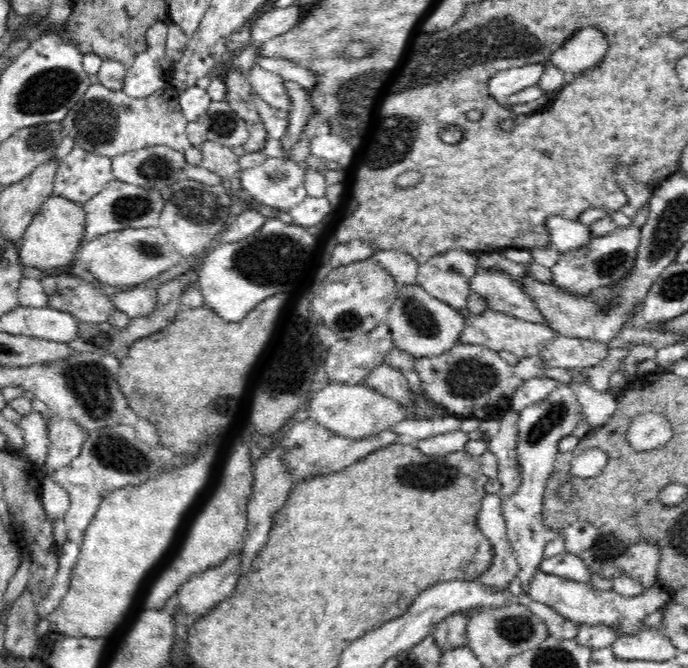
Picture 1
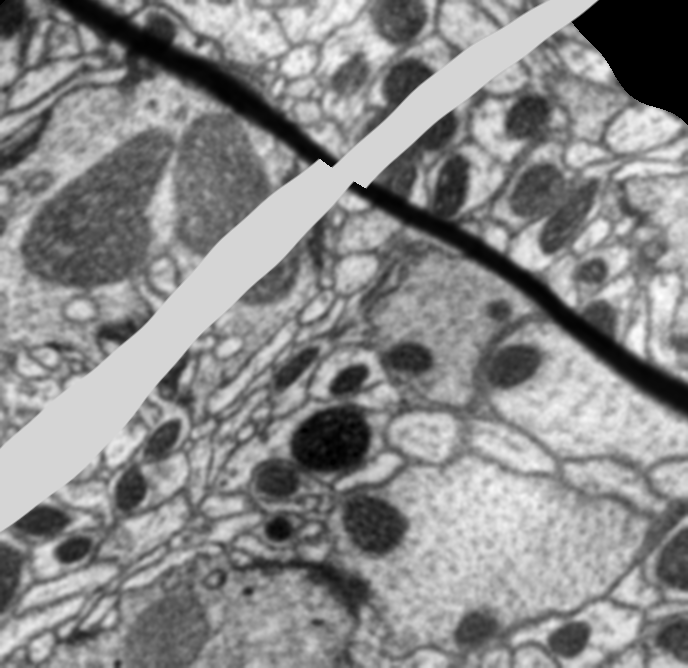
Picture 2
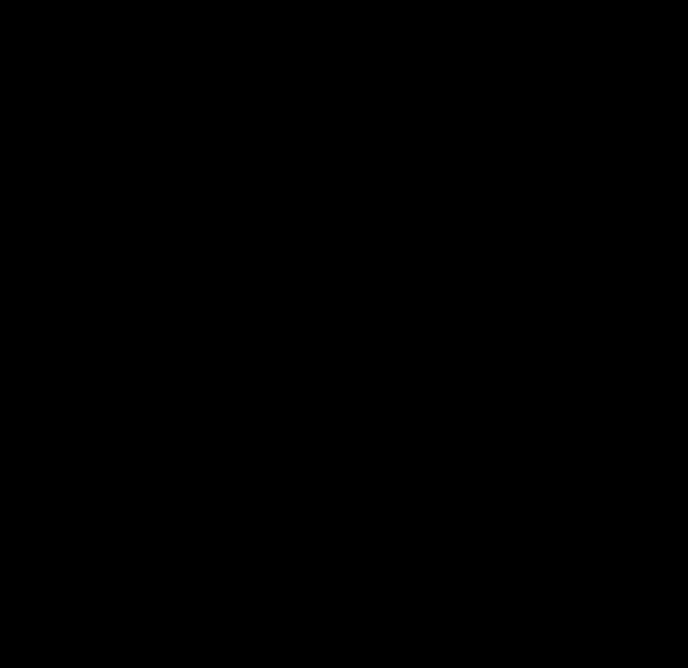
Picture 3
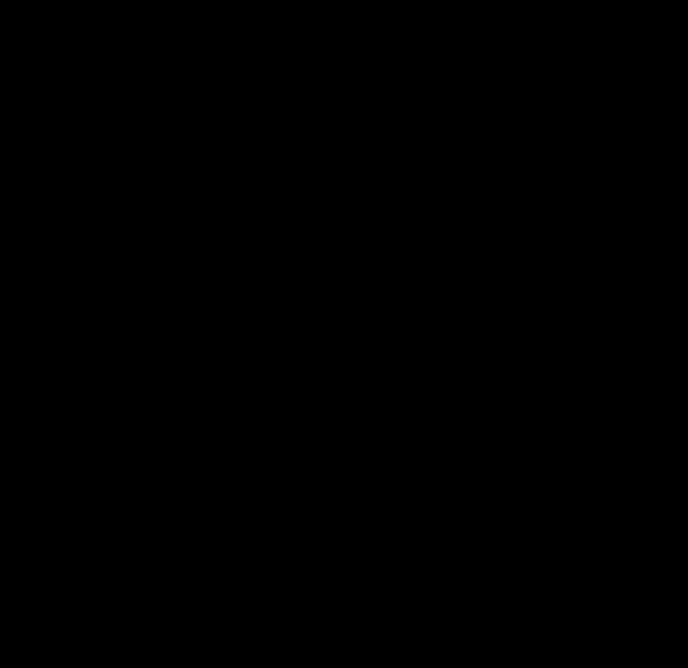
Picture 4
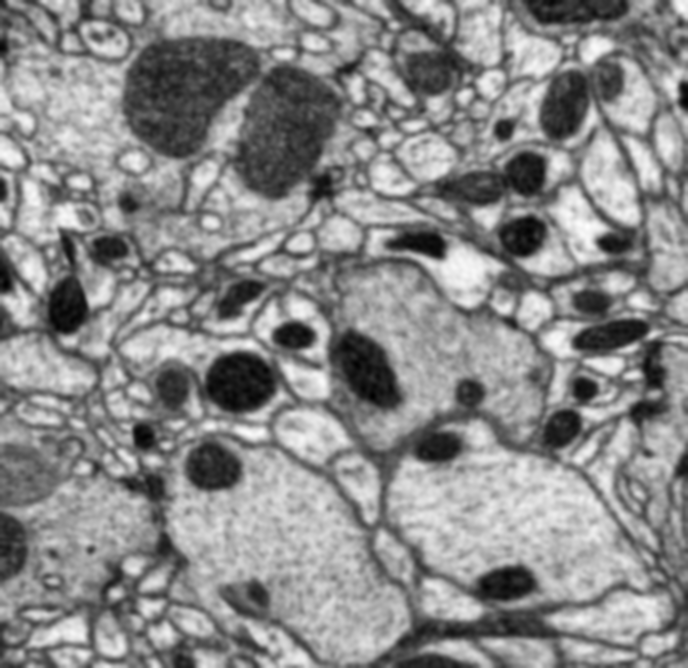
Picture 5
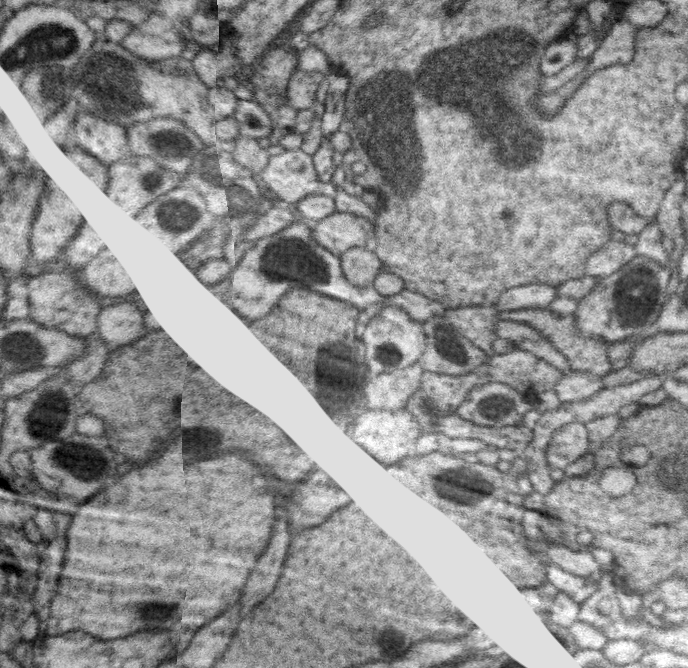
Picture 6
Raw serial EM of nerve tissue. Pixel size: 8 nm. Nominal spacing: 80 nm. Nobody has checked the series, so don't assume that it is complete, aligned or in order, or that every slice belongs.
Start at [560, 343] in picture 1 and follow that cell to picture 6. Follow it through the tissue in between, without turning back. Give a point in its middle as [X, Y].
[574, 387]

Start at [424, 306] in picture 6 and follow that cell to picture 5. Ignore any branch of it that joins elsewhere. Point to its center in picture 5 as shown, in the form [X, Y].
[283, 266]

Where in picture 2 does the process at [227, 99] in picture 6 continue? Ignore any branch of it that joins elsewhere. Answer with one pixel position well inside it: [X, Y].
[296, 62]

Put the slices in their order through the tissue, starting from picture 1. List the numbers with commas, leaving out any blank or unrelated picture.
1, 6, 5, 2

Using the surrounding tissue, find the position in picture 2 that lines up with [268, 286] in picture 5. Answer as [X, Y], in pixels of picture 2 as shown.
[305, 358]

